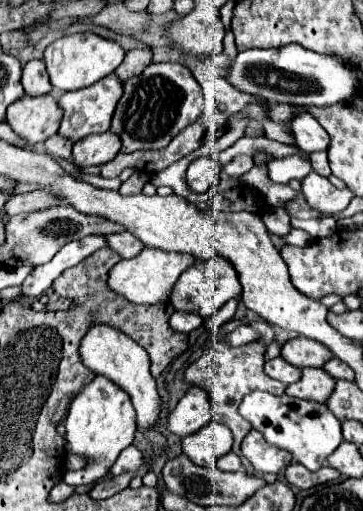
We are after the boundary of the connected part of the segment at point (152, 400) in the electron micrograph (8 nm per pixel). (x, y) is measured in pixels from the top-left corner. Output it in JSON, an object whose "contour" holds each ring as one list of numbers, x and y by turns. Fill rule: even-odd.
{"contour":[[94,322,86,336,82,338,80,342,80,358,84,362,86,368,90,368,94,374,102,374,102,376,108,376,114,384,118,384,120,388,124,388,130,398,132,398,132,404,136,408,136,414,138,414,138,428,144,430,144,436,150,440,150,444,154,448,164,448,166,446,166,438,160,434,160,432,154,432,150,426,156,424,158,420,158,392,156,392,156,382,150,374,150,358,148,358,148,352,144,352,130,336,126,336,124,332,116,330,116,328,110,328,108,324,100,324,100,322]]}

